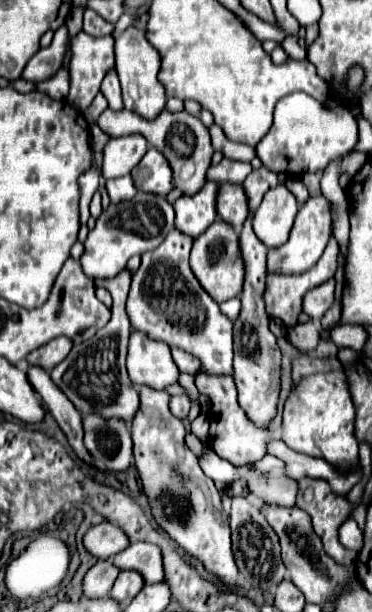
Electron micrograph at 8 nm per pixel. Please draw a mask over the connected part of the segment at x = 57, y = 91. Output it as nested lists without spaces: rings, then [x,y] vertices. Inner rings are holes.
[[[60,66],[60,70],[52,78],[36,82],[36,90],[44,92],[44,94],[56,98],[56,100],[65,99],[69,92],[68,70],[64,66]]]

